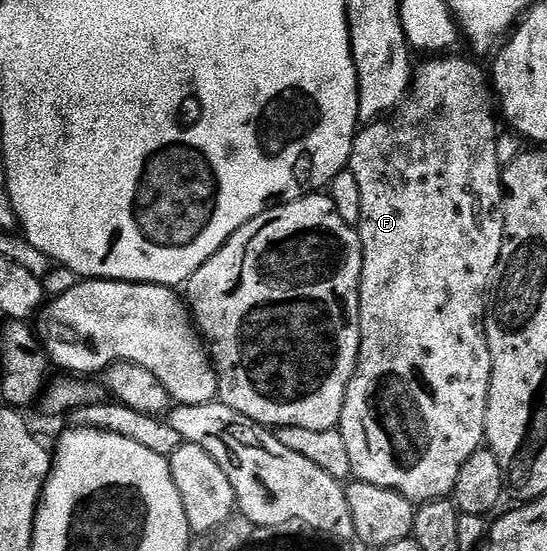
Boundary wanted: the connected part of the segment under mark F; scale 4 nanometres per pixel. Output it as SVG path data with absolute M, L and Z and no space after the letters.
M455 56L428 57L414 67L411 88L403 103L377 122L368 122L356 133L351 149L349 168L357 176L361 188L361 216L359 239L363 245L363 267L359 285L359 327L361 344L353 380L345 392L345 404L337 429L345 436L349 452L351 473L358 481L377 484L381 488L396 490L409 501L422 504L437 502L454 495L457 475L465 460L484 445L487 429L485 416L489 404L491 383L491 357L483 318L487 314L487 291L497 268L503 247L503 171L499 162L499 126L497 106L493 101L493 87L488 75L475 62Z

